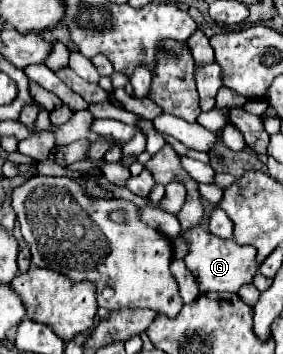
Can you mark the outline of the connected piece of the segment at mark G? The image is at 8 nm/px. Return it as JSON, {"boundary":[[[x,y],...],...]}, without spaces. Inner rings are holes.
{"boundary":[[[197,226],[183,234],[189,242],[189,254],[183,258],[187,268],[195,274],[201,292],[239,292],[241,286],[251,284],[255,274],[259,272],[259,264],[255,260],[257,250],[253,246],[239,246],[235,240],[215,238],[211,232]]]}

